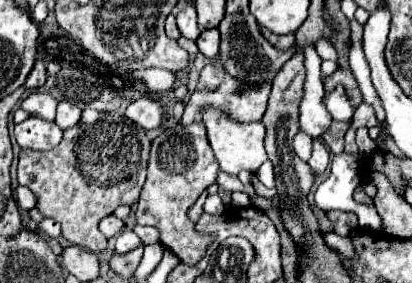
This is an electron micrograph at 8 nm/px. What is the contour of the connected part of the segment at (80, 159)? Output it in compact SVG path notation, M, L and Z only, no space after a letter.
M82 111L82 121L68 131L50 151L20 151L18 183L28 187L38 203L36 209L62 225L62 237L92 253L106 249L106 237L98 231L102 217L120 205L134 205L146 181L150 139L144 129L126 121L120 113Z

